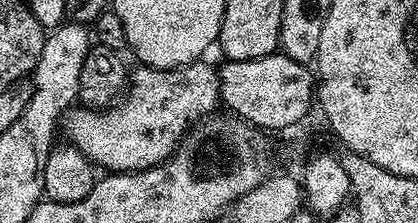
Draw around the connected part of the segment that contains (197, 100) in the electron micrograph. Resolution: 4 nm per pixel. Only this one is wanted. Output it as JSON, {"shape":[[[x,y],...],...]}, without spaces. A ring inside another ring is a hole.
{"shape":[[[207,61],[188,63],[185,67],[174,67],[168,71],[142,65],[136,68],[131,75],[131,84],[127,87],[127,96],[119,104],[116,102],[102,109],[75,105],[61,119],[62,130],[67,130],[66,142],[91,160],[96,168],[104,167],[102,170],[107,173],[144,171],[166,163],[169,156],[175,154],[175,148],[182,143],[189,128],[212,114],[221,103],[218,70],[214,66],[211,68]]]}

